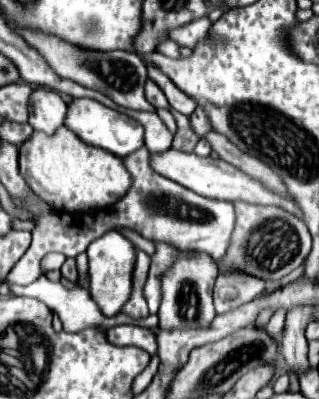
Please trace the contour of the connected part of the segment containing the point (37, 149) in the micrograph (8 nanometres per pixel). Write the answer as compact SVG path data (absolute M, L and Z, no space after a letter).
M62 126L56 130L56 134L48 136L44 132L34 132L22 146L20 146L20 174L28 182L28 186L54 210L68 210L68 212L90 212L90 210L102 210L112 204L116 204L132 186L132 176L128 174L124 160L120 156L114 156L112 152L106 152L96 146L84 144L72 130Z

